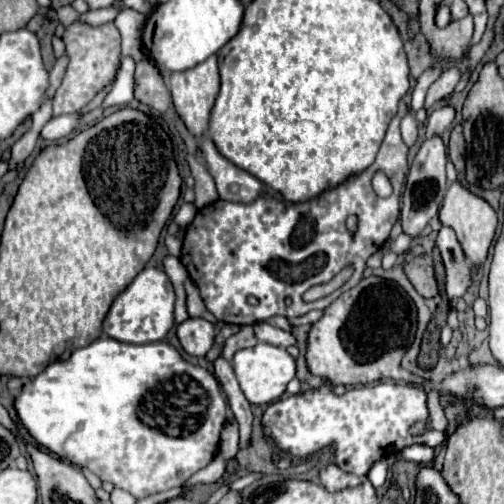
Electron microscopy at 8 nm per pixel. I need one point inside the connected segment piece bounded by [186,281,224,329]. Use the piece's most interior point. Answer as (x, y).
(195, 306)

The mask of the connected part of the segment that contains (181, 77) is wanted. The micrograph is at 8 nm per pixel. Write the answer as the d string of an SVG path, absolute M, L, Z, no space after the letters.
M216 55L208 57L204 63L180 71L180 73L172 73L170 75L170 83L168 83L170 95L172 95L172 105L178 113L178 117L184 121L186 129L194 135L194 137L202 137L204 131L208 131L208 121L210 121L210 109L214 107L214 101L218 97L218 89L220 89L220 75L218 75L218 63L216 63Z

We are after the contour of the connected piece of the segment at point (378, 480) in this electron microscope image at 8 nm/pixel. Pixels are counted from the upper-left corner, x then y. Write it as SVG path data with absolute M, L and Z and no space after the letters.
M386 459L378 461L378 463L370 469L368 479L372 481L372 485L374 485L376 489L380 489L380 487L384 485L384 481L386 481L386 471L388 471L388 461L386 461Z

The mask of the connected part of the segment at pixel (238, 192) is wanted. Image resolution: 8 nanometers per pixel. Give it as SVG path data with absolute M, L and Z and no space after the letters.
M202 137L200 149L202 149L202 159L206 167L216 181L218 195L222 201L250 203L254 201L254 197L260 197L262 193L266 193L264 183L260 183L254 175L246 173L244 169L238 169L234 163L222 157L208 137Z

